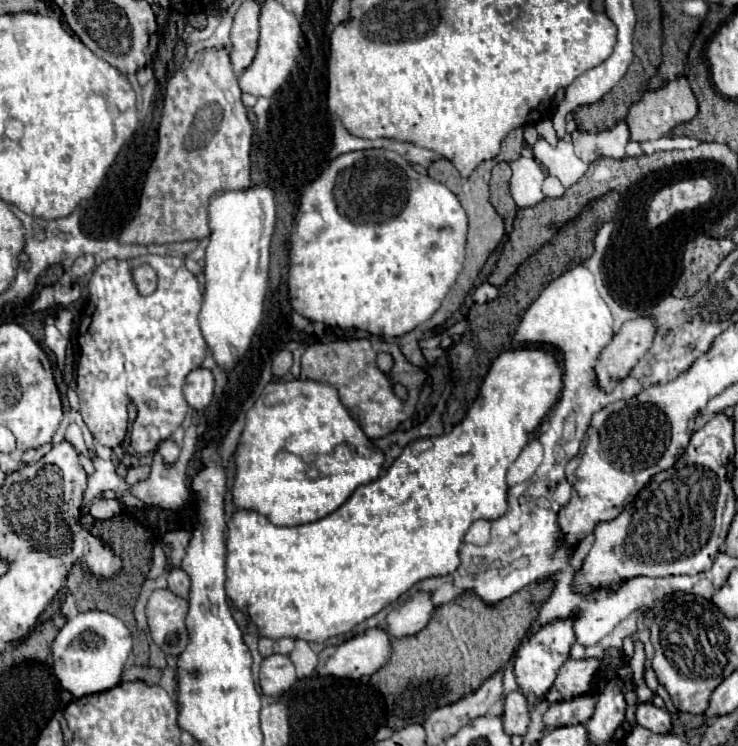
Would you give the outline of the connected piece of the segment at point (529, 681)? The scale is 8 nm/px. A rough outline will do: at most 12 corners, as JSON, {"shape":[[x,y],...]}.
{"shape":[[570,620],[540,628],[516,650],[514,676],[528,704],[552,688],[570,656]]}

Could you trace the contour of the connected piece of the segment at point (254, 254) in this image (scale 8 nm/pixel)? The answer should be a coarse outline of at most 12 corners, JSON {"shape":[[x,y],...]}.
{"shape":[[210,196],[200,330],[232,370],[262,320],[276,196]]}

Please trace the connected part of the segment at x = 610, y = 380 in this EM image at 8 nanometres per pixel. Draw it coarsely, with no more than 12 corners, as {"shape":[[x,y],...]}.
{"shape":[[654,318],[626,322],[596,362],[596,384],[612,392],[648,352]]}

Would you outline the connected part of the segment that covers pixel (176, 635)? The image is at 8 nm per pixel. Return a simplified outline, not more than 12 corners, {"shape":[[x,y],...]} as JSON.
{"shape":[[156,590],[146,612],[154,642],[182,654],[188,600]]}

